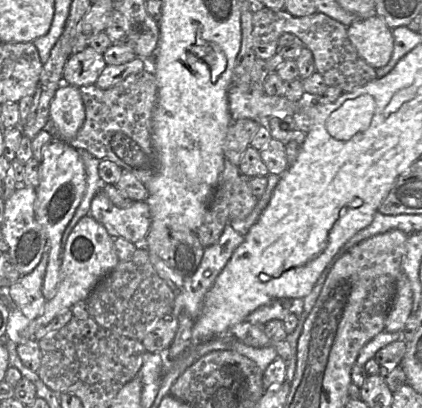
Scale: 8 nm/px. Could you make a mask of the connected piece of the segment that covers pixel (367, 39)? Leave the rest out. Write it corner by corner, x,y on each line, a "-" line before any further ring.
379,17
361,19
348,27
348,37
360,56
375,69
385,66
393,53
392,29

